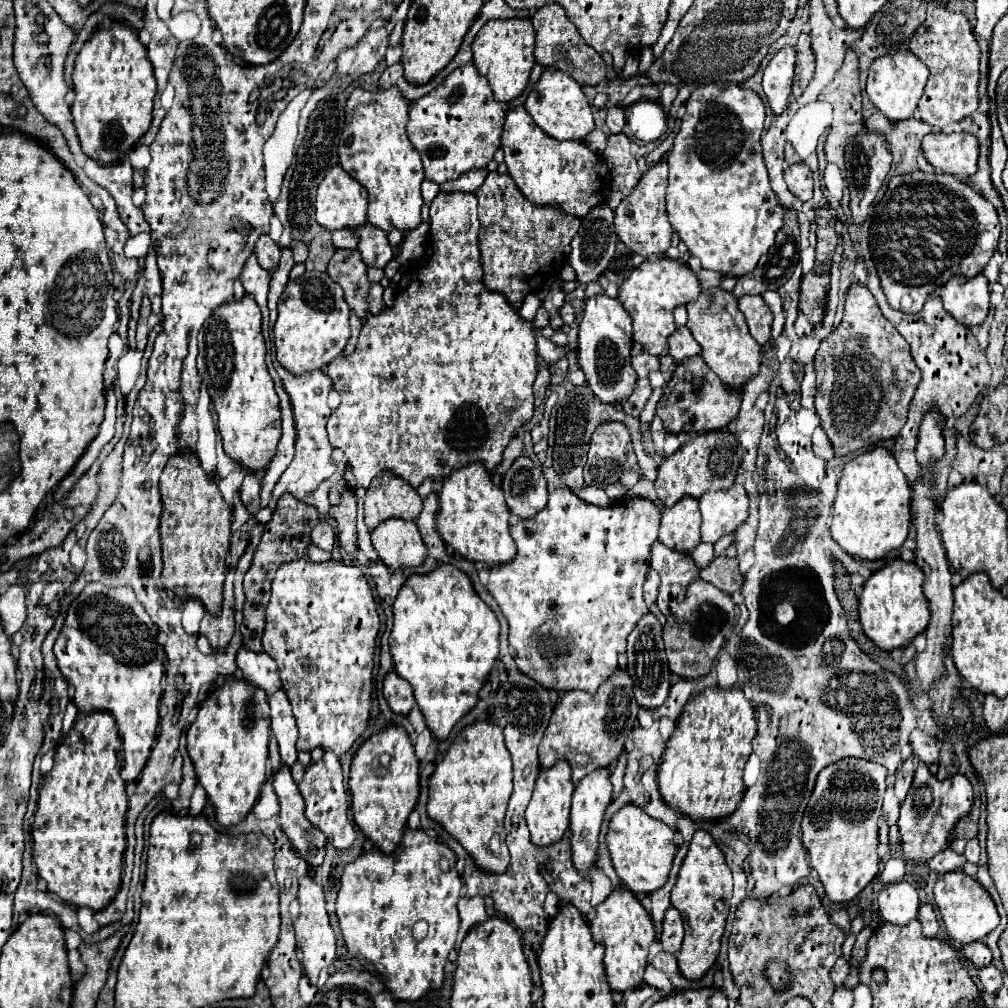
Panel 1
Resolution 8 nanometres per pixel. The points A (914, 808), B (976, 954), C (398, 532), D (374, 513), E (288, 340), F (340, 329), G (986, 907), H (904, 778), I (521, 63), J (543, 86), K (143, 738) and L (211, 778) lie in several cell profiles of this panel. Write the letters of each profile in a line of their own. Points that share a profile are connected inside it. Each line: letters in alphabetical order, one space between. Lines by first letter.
A
B
C
D
E F
G
H
I
J
K
L

